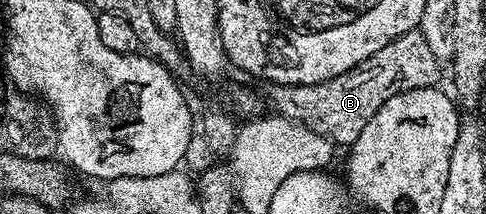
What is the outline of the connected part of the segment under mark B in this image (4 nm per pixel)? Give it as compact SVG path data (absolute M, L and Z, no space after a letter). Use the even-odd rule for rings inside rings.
M420 31L404 33L387 43L387 47L379 47L379 51L363 59L363 63L351 67L351 71L335 75L335 79L310 85L270 84L269 101L273 104L274 114L306 125L311 131L332 141L334 146L348 147L359 139L359 131L375 119L375 111L379 111L387 99L395 99L395 95L403 91L436 86L440 82L437 80L441 77L441 65Z

